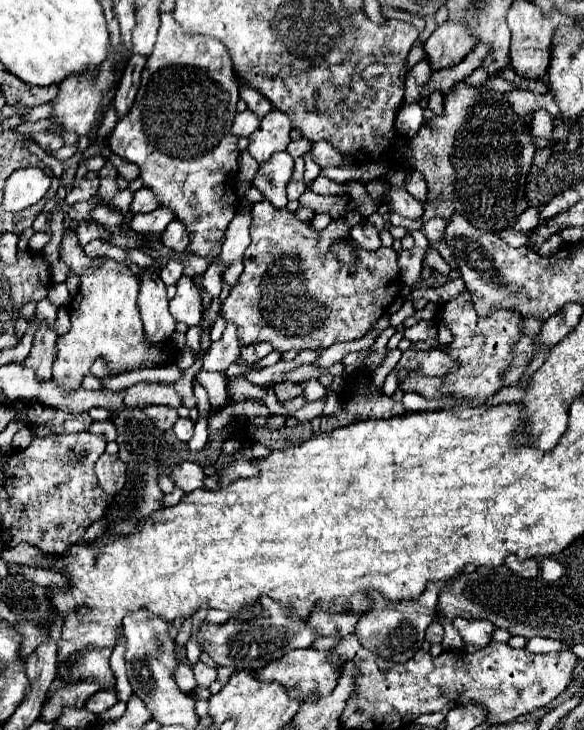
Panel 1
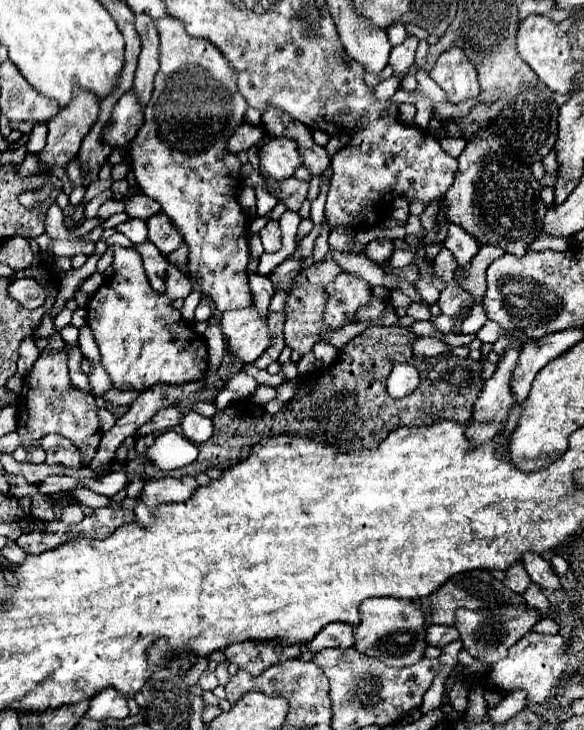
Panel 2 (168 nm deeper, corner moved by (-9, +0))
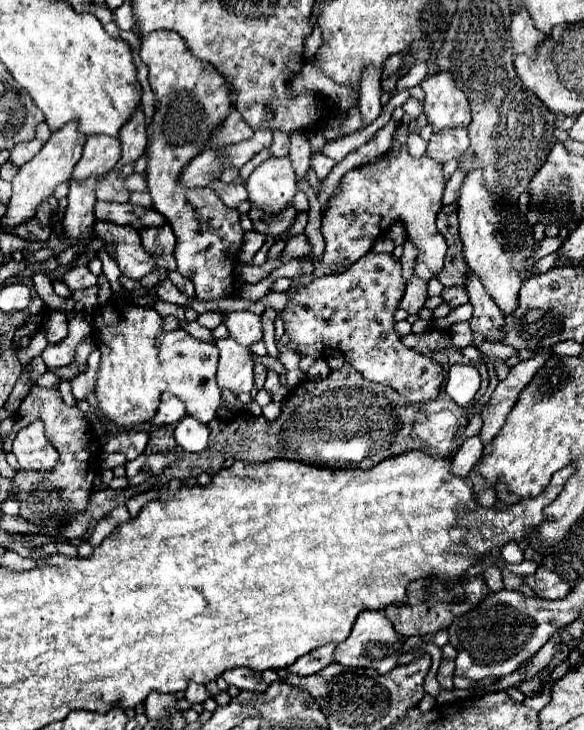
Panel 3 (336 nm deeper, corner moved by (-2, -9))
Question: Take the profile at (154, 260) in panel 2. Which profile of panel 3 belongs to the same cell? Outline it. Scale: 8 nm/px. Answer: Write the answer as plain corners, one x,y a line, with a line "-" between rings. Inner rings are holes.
97,221
93,229
95,237
103,239
105,245
113,245
113,259
129,279
143,279
155,269
155,259
143,249
137,229
103,221

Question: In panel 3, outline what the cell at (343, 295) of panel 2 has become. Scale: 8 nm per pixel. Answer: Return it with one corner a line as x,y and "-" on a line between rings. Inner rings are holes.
369,251
345,273
313,279
299,289
281,311
295,351
307,357
343,357
365,379
393,387
407,403
431,401
439,395
443,369
437,361
405,347
395,331
393,315
405,293
401,265
387,253

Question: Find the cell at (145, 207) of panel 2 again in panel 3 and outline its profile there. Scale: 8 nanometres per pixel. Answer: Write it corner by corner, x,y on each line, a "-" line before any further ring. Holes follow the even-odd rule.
97,201
95,203
95,217
99,221
109,221
109,223
117,223
117,225
129,225
129,227
135,227
135,229
159,227
159,225
167,223
167,219
159,211
137,207
133,203

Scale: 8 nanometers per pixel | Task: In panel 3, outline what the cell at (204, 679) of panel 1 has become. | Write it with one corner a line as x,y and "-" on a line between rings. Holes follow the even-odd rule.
191,683
185,691
185,699
189,703
203,703
207,699
207,689
203,685
197,685
197,683

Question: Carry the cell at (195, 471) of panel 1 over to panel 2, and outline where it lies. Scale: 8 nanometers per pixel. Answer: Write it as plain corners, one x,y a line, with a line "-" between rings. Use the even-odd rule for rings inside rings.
164,476
164,478
148,480
140,498
150,508
156,508
158,504
166,504
166,502
186,502
196,488
198,482
194,476
180,476
180,478

